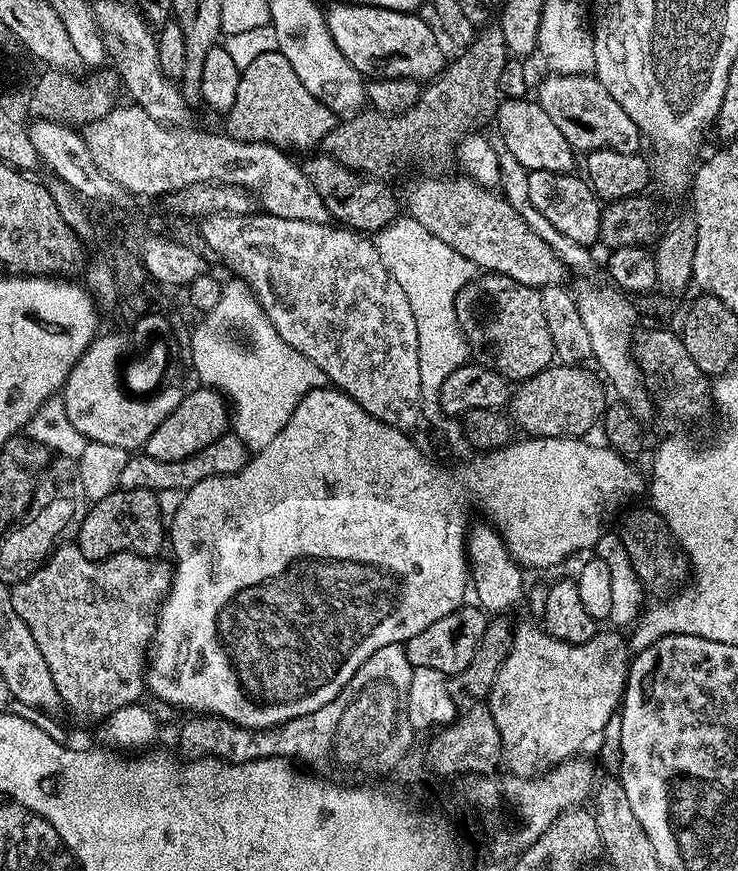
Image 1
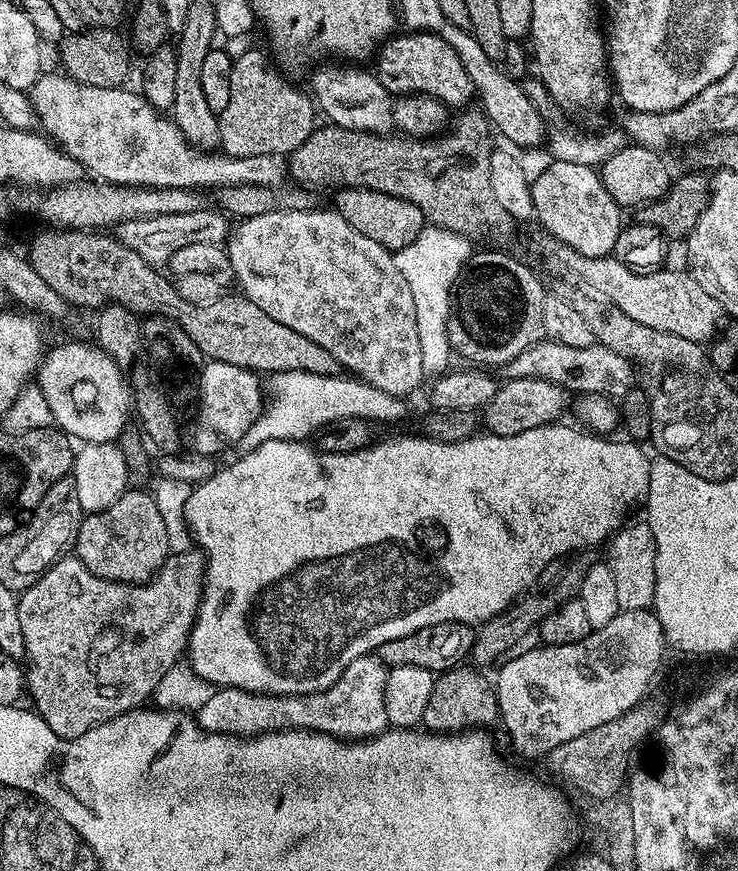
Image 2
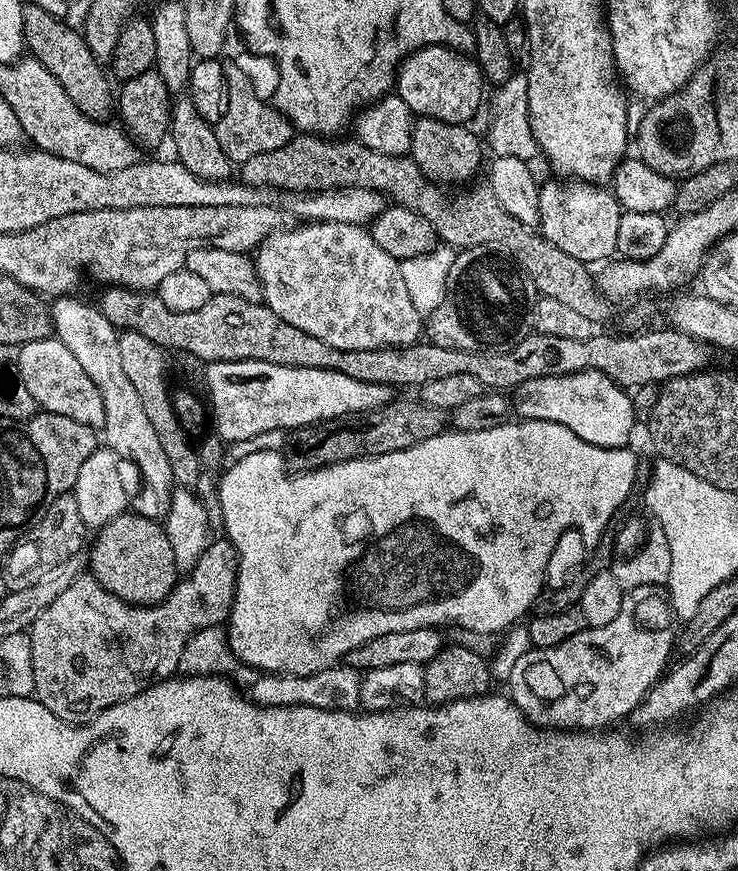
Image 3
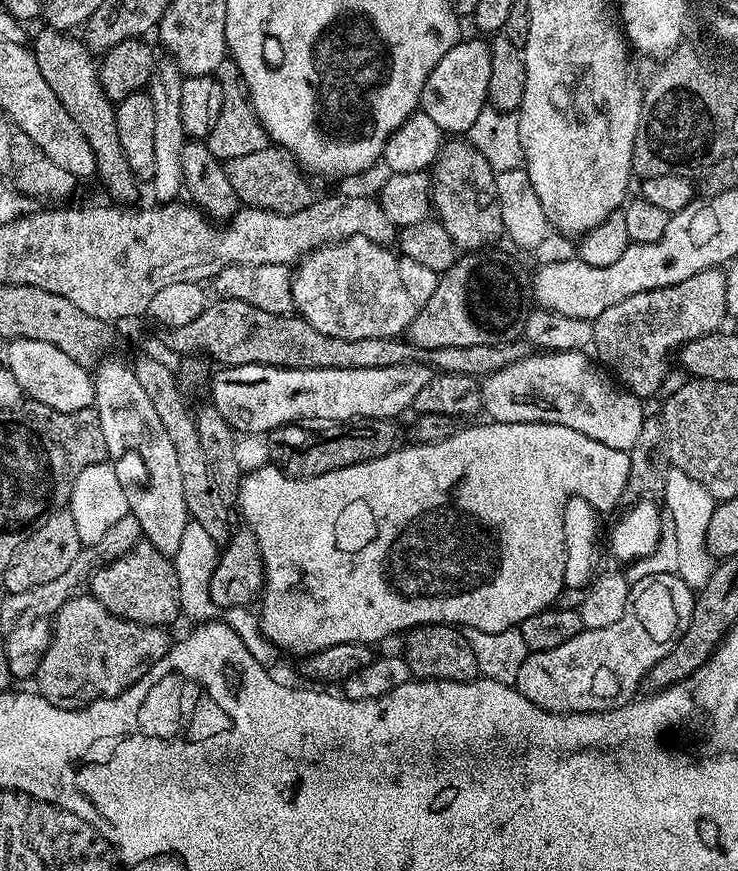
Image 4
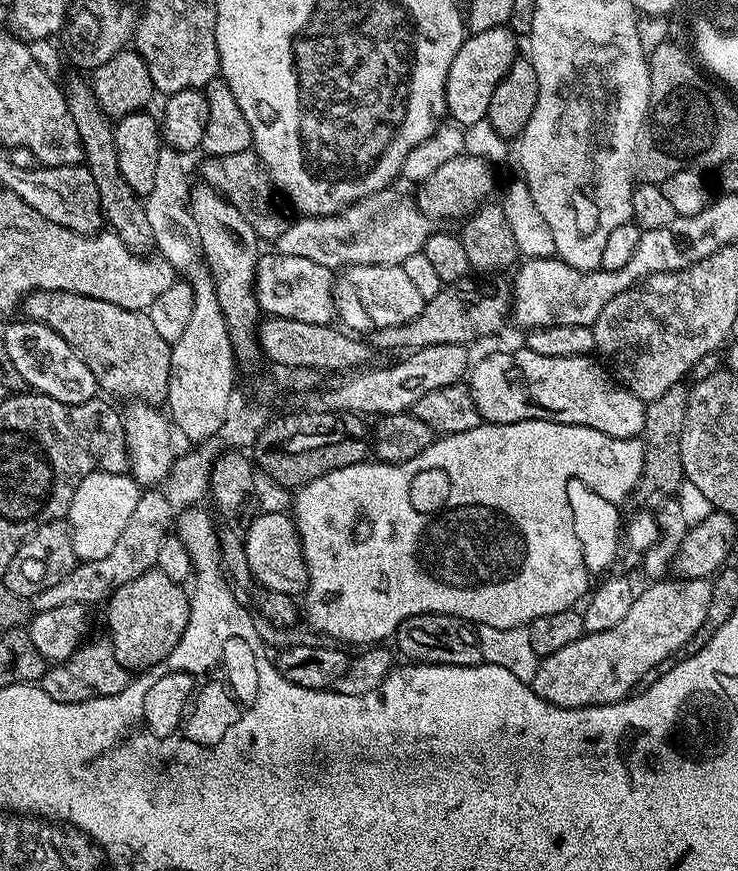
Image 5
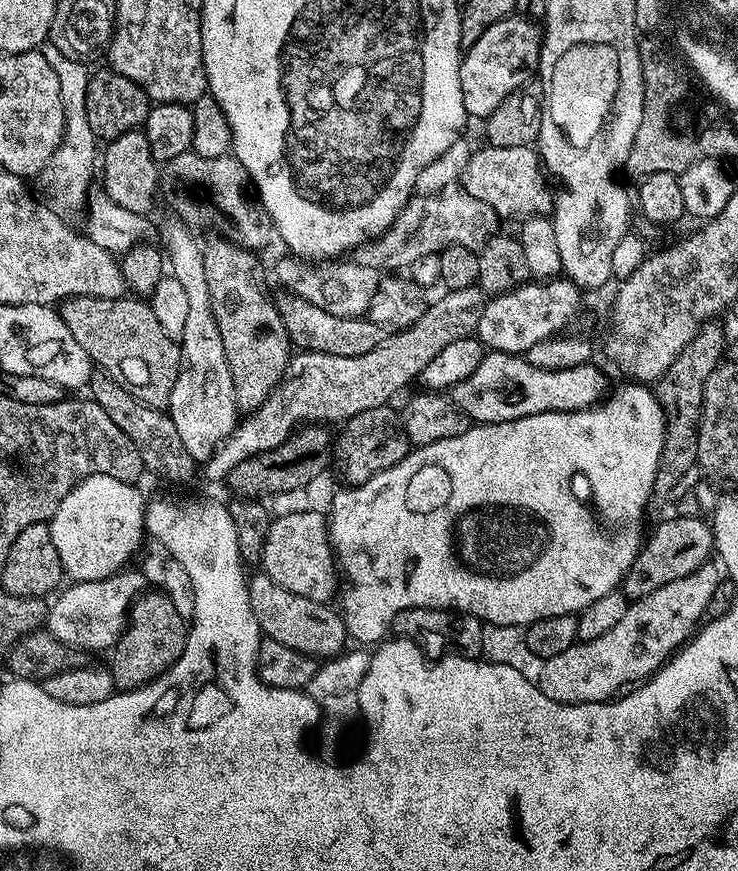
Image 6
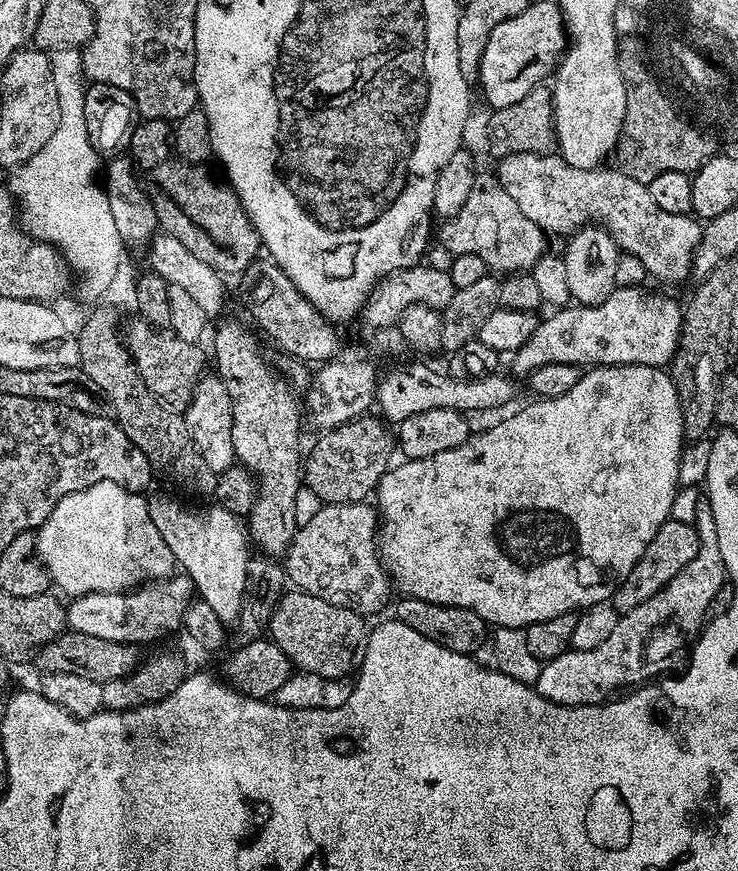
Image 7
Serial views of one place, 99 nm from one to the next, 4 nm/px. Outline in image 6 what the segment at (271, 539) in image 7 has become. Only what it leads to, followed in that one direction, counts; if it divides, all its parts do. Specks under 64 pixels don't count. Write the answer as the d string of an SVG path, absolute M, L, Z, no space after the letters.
M228 240L203 241L204 269L206 286L210 286L214 322L218 322L218 334L222 334L222 350L226 350L226 362L230 366L230 378L234 382L236 407L241 413L247 414L254 411L280 385L290 359L290 341L280 317L280 309L264 289L264 272L256 257L259 255L251 248L243 248L241 244Z

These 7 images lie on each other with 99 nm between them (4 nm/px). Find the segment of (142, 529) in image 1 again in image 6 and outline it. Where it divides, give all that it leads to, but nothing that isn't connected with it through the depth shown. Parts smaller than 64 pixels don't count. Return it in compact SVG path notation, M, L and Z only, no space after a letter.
M163 590L145 591L133 600L132 608L128 612L128 627L110 649L113 685L117 689L127 690L141 688L142 685L157 680L182 654L188 641L188 630L189 625L185 618L178 614Z

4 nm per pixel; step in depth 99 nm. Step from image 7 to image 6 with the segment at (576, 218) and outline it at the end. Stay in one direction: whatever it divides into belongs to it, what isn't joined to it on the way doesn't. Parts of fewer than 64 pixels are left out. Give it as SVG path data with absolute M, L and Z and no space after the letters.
M532 146L477 147L466 162L462 177L463 191L486 202L496 211L497 217L520 216L527 218L537 214L548 214L554 208L554 192L548 189L549 177L542 167L537 149Z

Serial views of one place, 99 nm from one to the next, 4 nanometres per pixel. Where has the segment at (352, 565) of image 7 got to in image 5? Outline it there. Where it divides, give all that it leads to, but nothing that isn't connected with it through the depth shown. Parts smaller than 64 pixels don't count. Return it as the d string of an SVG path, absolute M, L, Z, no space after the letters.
M261 511L253 518L251 526L243 534L246 562L252 571L253 581L261 589L269 592L281 592L290 597L303 593L308 586L308 567L304 561L304 553L300 550L300 534L296 530L296 521L287 511L280 513L266 513Z

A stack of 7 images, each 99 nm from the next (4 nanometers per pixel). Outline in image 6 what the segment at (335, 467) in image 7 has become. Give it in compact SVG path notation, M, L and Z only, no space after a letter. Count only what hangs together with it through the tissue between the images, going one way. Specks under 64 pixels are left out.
M383 404L377 408L362 410L362 414L354 414L343 421L344 428L334 440L334 464L340 467L344 475L343 483L348 486L365 484L374 474L382 470L390 470L398 462L402 462L409 454L408 435L400 422L400 413L394 407Z

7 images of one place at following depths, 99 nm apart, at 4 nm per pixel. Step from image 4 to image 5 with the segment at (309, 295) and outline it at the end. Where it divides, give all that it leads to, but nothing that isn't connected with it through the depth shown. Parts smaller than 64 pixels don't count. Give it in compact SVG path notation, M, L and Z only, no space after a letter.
M354 264L345 267L334 280L335 315L338 320L340 316L339 323L345 329L356 334L371 334L386 326L410 322L422 314L425 303L424 296L418 294L418 286L410 282L399 264Z

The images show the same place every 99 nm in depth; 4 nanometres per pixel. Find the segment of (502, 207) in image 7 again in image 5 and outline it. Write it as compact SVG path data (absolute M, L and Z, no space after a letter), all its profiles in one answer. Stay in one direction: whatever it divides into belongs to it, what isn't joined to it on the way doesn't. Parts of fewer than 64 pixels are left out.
M389 186L362 198L334 216L305 216L292 220L275 240L275 251L283 256L310 258L310 262L333 270L354 264L403 265L410 254L424 251L424 244L434 231L433 221L416 207L411 195L403 196L396 186Z

